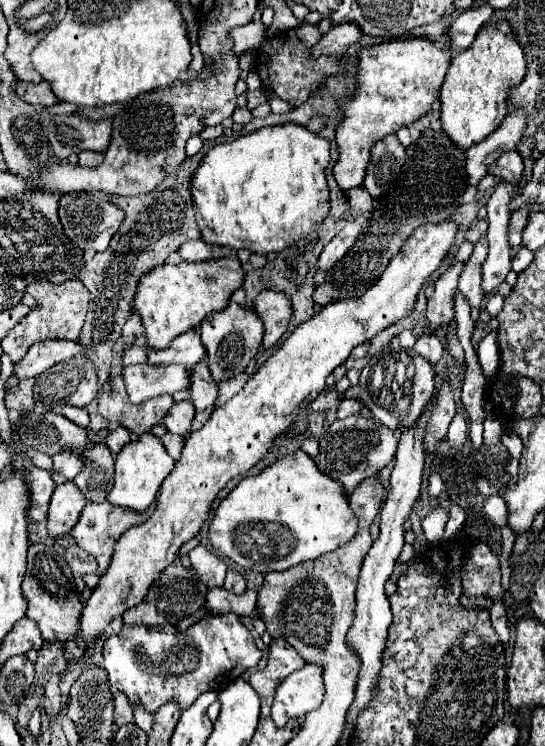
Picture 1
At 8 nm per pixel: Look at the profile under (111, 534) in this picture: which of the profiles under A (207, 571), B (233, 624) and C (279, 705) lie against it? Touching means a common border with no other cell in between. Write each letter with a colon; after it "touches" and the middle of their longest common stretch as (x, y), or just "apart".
A: apart
B: apart
C: apart

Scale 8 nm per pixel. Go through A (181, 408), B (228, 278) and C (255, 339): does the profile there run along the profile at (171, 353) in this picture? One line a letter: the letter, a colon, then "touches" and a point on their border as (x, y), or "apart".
A: apart
B: touches (171, 341)
C: touches (204, 346)

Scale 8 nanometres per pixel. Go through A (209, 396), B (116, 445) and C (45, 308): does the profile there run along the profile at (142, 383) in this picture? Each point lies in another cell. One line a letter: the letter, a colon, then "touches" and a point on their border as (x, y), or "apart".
A: touches (190, 379)
B: apart
C: apart

